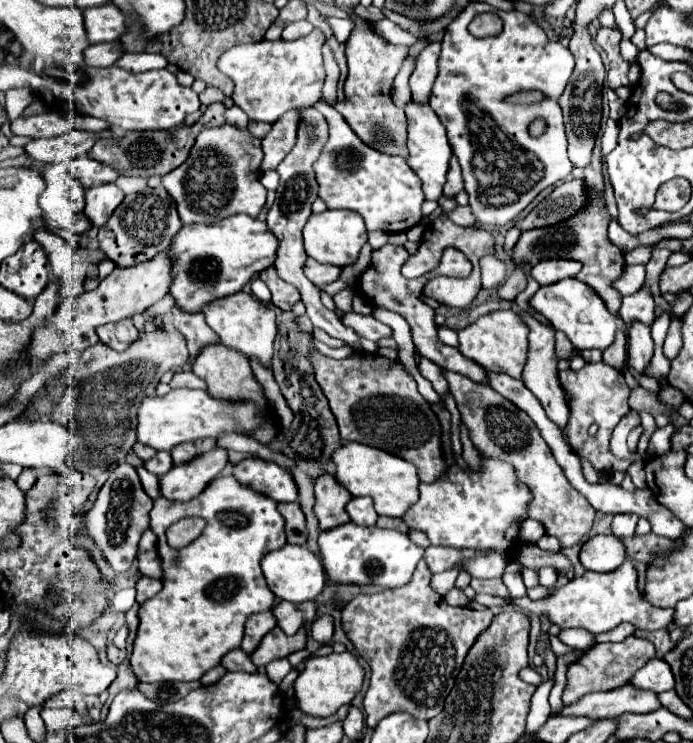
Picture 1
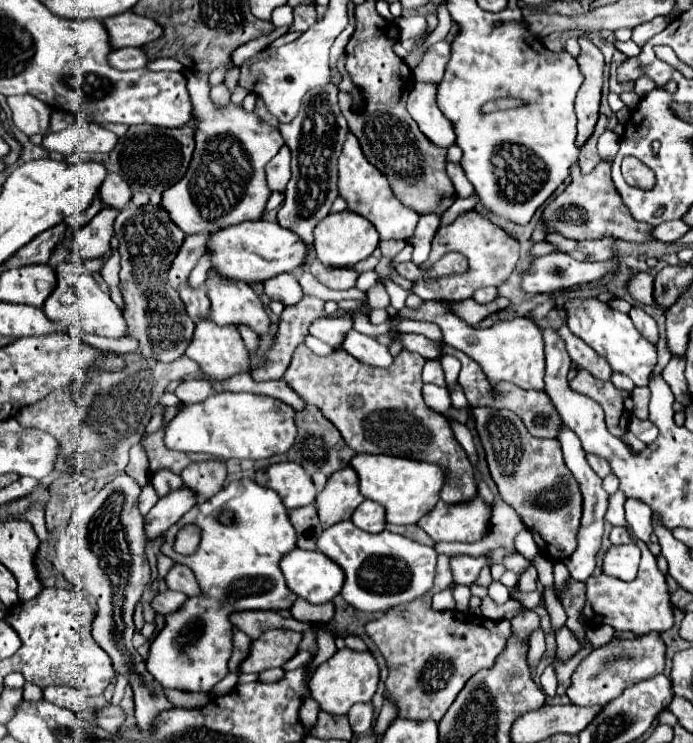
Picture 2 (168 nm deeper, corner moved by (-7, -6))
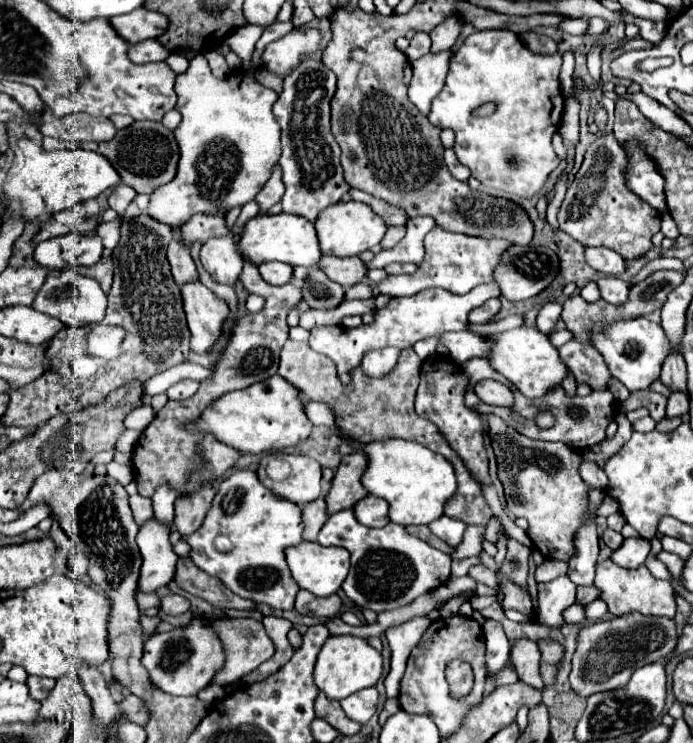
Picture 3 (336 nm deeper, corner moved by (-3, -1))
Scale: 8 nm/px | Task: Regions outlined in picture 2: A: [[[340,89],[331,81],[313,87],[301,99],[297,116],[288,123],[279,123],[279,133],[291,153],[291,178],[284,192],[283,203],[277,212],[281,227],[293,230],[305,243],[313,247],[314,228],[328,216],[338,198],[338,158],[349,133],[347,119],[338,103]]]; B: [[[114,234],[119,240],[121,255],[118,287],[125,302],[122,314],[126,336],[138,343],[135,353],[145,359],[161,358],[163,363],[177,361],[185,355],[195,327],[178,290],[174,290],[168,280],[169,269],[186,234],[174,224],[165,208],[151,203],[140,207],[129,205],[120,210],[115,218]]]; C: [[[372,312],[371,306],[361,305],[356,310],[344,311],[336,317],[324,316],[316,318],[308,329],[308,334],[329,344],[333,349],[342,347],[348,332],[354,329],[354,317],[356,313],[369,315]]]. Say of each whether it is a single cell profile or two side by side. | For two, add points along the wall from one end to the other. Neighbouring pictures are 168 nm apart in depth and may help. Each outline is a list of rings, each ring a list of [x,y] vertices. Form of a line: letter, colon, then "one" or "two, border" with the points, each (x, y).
A: one
B: one
C: one

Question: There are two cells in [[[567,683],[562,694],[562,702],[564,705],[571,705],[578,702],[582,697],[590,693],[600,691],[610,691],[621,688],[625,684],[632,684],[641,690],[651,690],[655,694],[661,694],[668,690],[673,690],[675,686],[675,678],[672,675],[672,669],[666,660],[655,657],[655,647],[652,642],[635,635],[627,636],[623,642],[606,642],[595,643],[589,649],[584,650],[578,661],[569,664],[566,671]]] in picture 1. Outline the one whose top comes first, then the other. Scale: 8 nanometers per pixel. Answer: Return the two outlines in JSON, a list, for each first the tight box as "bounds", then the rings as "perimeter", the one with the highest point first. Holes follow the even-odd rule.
[{"bounds":[561,635,654,704],"perimeter":[[[635,635],[627,636],[623,642],[593,644],[592,647],[583,651],[578,661],[569,664],[565,674],[567,683],[561,697],[563,704],[575,704],[590,693],[615,690],[629,684],[635,672],[644,667],[646,662],[654,657],[654,644]]]},{"bounds":[629,657,675,694],"perimeter":[[[654,657],[648,660],[644,667],[635,672],[629,684],[641,690],[651,690],[655,694],[661,694],[673,690],[675,678],[668,662]]]}]

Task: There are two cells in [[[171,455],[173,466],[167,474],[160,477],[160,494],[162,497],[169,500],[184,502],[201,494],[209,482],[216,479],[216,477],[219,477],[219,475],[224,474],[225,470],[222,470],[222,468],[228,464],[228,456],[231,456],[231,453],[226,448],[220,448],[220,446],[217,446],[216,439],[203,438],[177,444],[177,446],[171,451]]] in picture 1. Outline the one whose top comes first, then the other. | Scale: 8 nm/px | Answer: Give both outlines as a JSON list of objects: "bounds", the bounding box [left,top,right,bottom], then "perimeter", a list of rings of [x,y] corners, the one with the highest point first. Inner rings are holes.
[{"bounds":[171,438,216,464],"perimeter":[[[203,438],[177,444],[177,446],[175,446],[171,451],[173,464],[189,462],[189,460],[192,460],[195,456],[199,456],[203,452],[209,452],[210,449],[214,449],[216,447],[216,439],[212,438]]]},{"bounds":[160,446,230,501],"perimeter":[[[217,446],[209,452],[195,456],[189,462],[173,464],[171,470],[160,477],[160,494],[169,500],[188,501],[201,494],[209,482],[224,474],[230,451]]]}]

